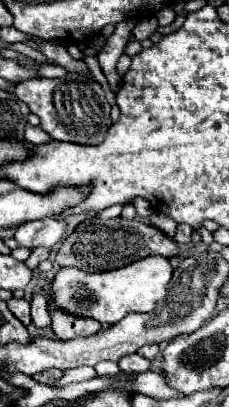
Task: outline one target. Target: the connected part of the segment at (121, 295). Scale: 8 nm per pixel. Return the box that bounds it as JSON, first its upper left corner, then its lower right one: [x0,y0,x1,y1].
[51,255,173,323]

